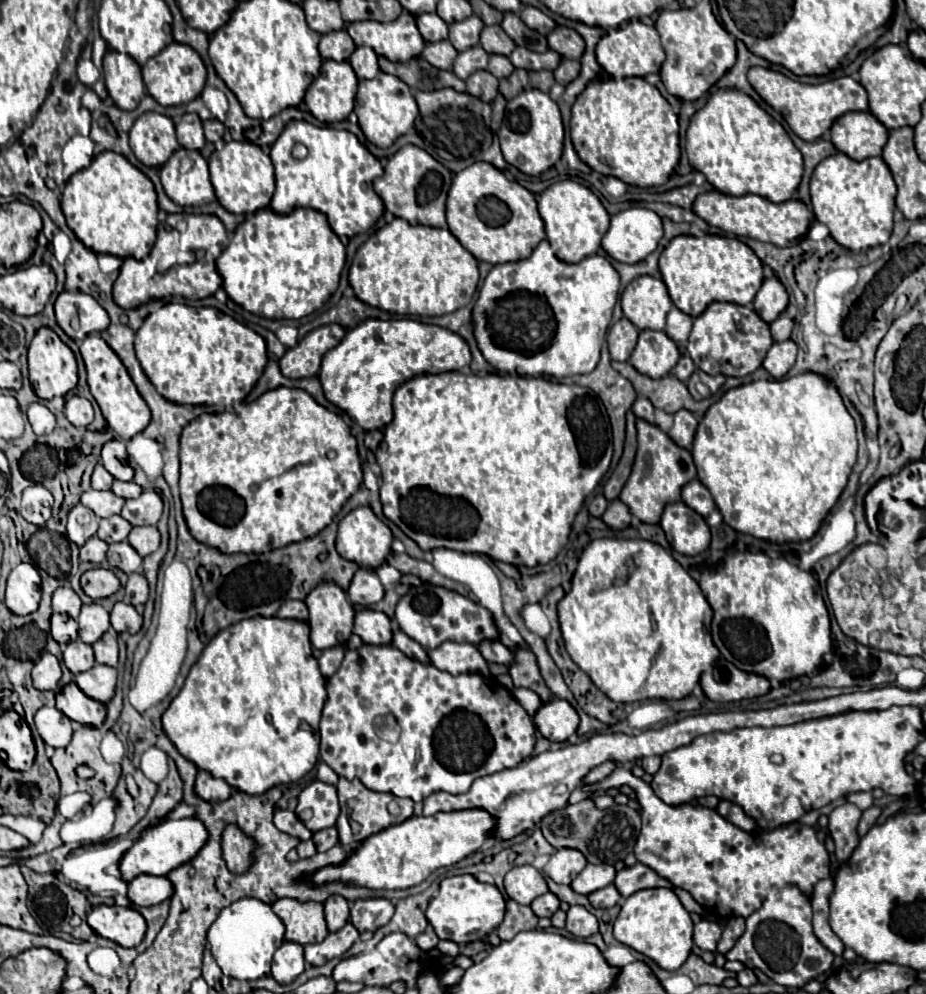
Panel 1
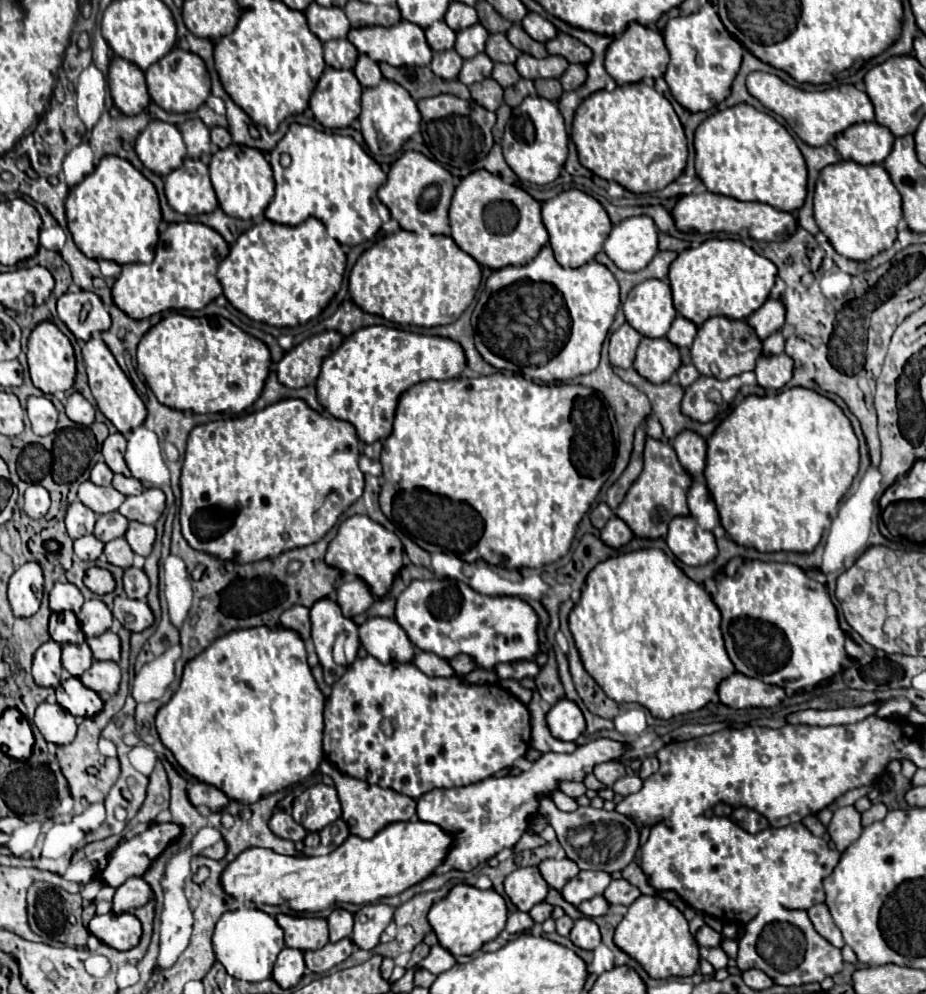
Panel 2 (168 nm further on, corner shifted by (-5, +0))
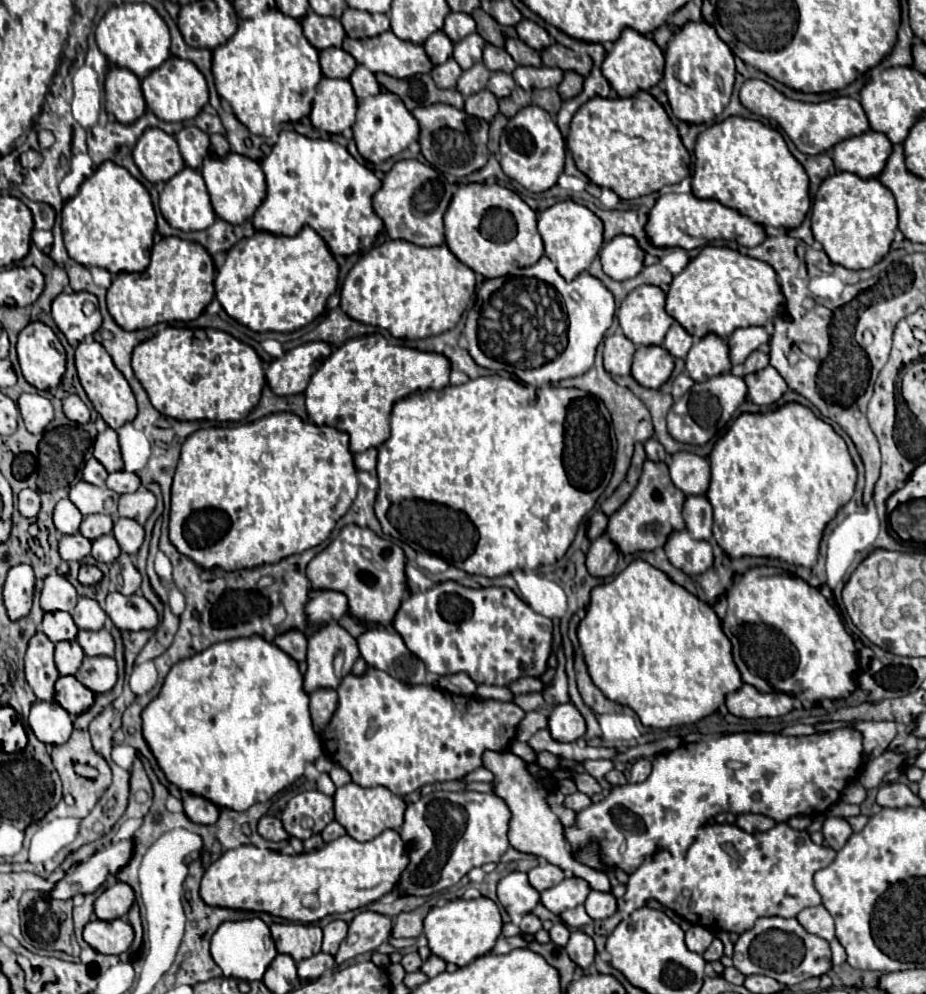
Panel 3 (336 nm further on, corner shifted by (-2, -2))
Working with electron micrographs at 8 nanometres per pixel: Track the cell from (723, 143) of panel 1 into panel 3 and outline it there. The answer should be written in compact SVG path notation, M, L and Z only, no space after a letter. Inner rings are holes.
M726 118L706 128L696 142L696 164L692 176L692 194L696 198L718 200L760 226L798 228L808 214L808 174L792 158L780 132L770 130L758 120Z

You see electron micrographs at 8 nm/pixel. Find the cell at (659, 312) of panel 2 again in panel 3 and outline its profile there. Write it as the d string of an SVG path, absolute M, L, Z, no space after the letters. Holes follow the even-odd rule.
M638 286L634 288L618 308L618 320L622 332L636 346L660 346L672 316L664 310L666 294L658 286Z

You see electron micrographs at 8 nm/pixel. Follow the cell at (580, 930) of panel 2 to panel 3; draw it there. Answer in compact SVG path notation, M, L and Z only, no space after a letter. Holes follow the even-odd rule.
M574 930L570 934L566 952L572 958L572 962L576 962L576 966L580 966L582 970L588 970L590 964L594 962L594 942L590 936L586 936L580 930Z

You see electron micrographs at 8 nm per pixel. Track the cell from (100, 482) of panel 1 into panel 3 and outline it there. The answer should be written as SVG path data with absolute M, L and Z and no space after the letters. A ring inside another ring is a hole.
M90 458L86 464L84 464L84 470L82 470L82 476L86 482L94 484L94 486L104 486L104 480L108 476L106 468L96 460L96 458Z

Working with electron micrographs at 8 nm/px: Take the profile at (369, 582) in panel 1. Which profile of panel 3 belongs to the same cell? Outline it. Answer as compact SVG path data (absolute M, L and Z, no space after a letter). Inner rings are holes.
M312 592L304 614L310 626L338 622L348 612L348 600L340 592Z

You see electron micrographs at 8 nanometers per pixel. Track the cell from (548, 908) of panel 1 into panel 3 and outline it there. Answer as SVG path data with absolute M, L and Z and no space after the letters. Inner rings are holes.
M526 914L520 922L520 932L522 934L532 934L534 936L540 928L542 928L542 922L534 914Z

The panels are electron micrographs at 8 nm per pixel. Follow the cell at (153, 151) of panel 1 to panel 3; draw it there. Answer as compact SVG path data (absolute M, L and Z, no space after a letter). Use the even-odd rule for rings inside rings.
M156 128L144 130L132 156L142 176L152 184L168 182L168 178L176 176L184 168L184 160L174 136Z

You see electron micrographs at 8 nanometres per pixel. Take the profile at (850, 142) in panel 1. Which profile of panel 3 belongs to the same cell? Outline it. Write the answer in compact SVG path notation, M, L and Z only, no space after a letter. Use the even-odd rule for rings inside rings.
M874 130L848 138L832 148L836 170L852 172L860 178L878 178L892 154L892 142Z

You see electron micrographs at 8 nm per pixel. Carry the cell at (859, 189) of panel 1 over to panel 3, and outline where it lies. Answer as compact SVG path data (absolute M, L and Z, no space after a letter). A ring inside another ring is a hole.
M836 172L820 184L812 206L812 232L828 258L848 270L866 270L890 250L898 228L898 210L892 192L876 178L862 180L850 172Z

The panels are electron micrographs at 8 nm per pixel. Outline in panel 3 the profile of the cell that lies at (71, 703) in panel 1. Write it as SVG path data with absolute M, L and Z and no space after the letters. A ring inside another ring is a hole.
M60 676L56 680L54 700L72 716L78 716L94 704L94 694L84 684L80 684L74 676Z

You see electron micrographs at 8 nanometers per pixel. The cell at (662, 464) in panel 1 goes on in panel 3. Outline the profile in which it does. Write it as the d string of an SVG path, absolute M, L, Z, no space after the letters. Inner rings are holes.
M646 460L638 486L634 488L626 504L610 516L606 534L608 538L612 538L612 542L616 542L616 546L620 546L622 554L652 552L656 548L662 548L668 534L672 534L672 530L684 528L684 518L682 518L684 500L686 496L670 480L668 466L664 462Z

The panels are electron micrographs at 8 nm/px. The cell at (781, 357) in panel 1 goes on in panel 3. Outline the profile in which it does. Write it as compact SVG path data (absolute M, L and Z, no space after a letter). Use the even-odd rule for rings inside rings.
M768 366L760 372L748 374L744 380L748 386L750 400L758 406L770 406L770 404L778 402L782 398L782 394L788 390L784 378L772 366Z

